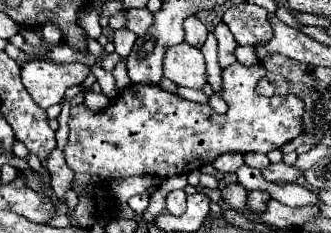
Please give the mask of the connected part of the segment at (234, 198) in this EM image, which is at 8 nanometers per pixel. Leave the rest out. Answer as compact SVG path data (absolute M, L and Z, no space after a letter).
M234 183L234 185L226 185L222 189L222 199L234 207L234 209L242 209L246 207L246 197L248 197L248 191L240 185L240 183Z

